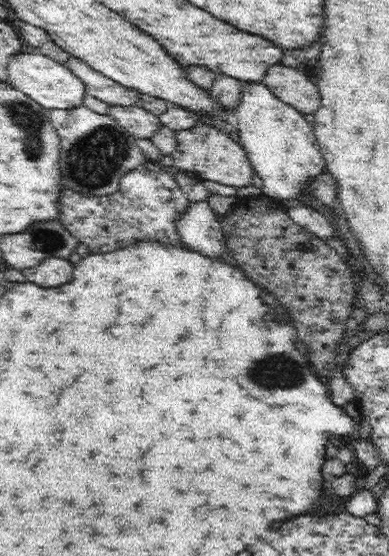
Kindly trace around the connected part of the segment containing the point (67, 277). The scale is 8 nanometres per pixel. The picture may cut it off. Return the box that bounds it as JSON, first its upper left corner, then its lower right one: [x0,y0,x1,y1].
[22,258,74,288]

